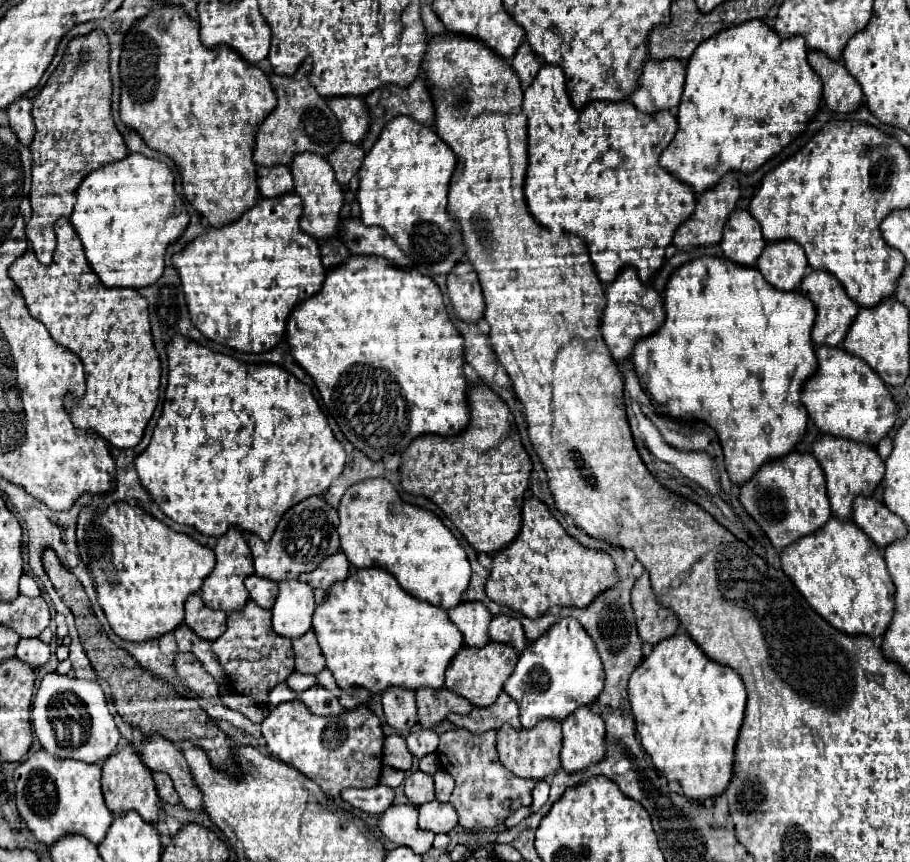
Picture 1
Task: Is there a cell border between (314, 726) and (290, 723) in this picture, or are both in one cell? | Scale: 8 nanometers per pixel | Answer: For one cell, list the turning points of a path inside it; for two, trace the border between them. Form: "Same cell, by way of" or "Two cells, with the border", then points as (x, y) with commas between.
Same cell, by way of (302, 726)

